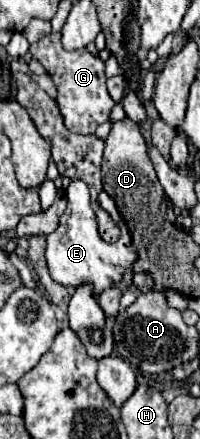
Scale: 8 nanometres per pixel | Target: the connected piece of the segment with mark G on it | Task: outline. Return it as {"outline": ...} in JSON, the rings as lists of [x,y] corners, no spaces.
{"outline":[[[51,33],[33,43],[29,51],[47,69],[57,85],[57,105],[61,109],[65,127],[73,133],[95,133],[95,129],[109,119],[109,111],[115,105],[105,87],[105,63],[87,49],[65,51],[59,33]]]}

